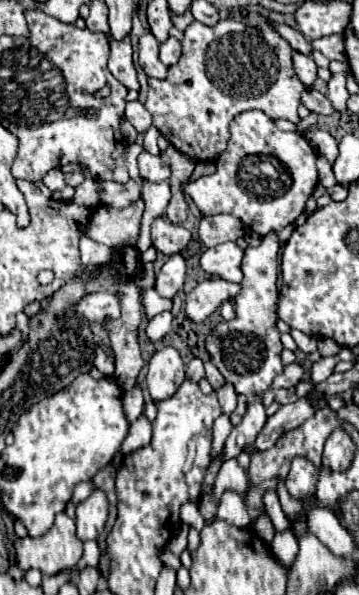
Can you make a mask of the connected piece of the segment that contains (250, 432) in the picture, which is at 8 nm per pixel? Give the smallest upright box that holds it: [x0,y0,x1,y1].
[224,383,268,461]

